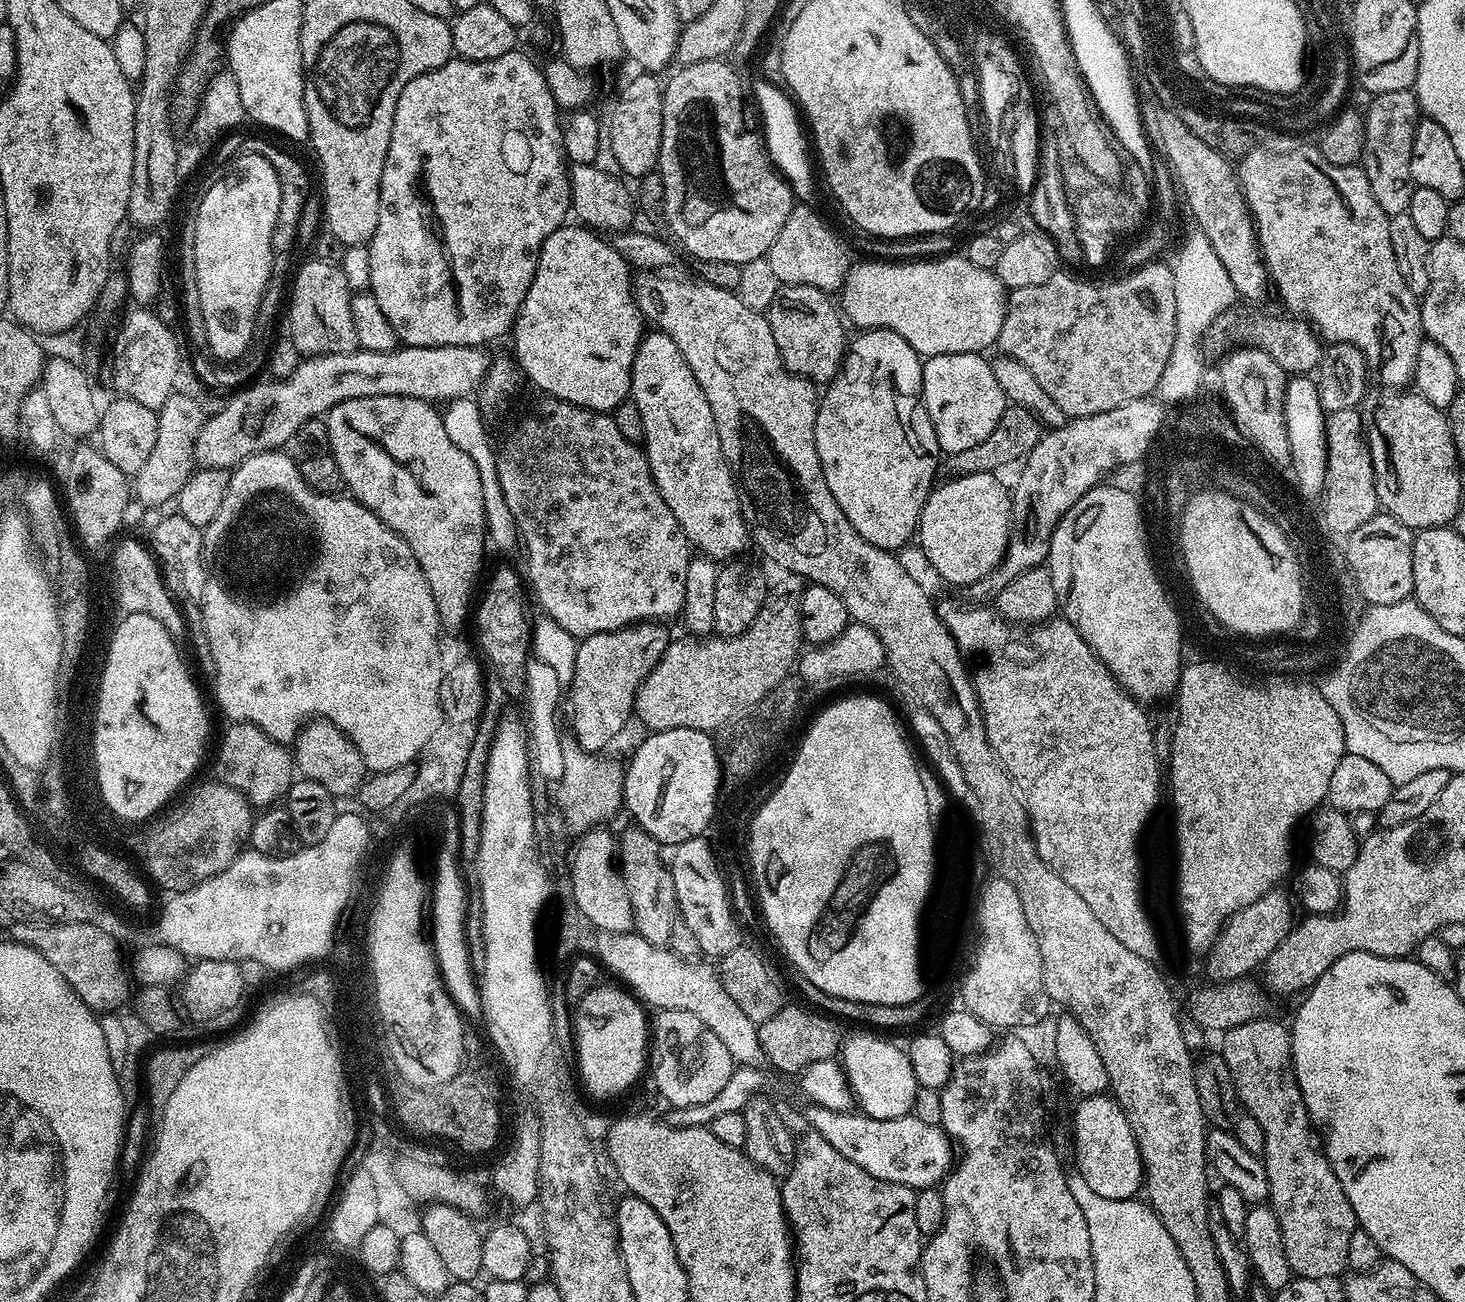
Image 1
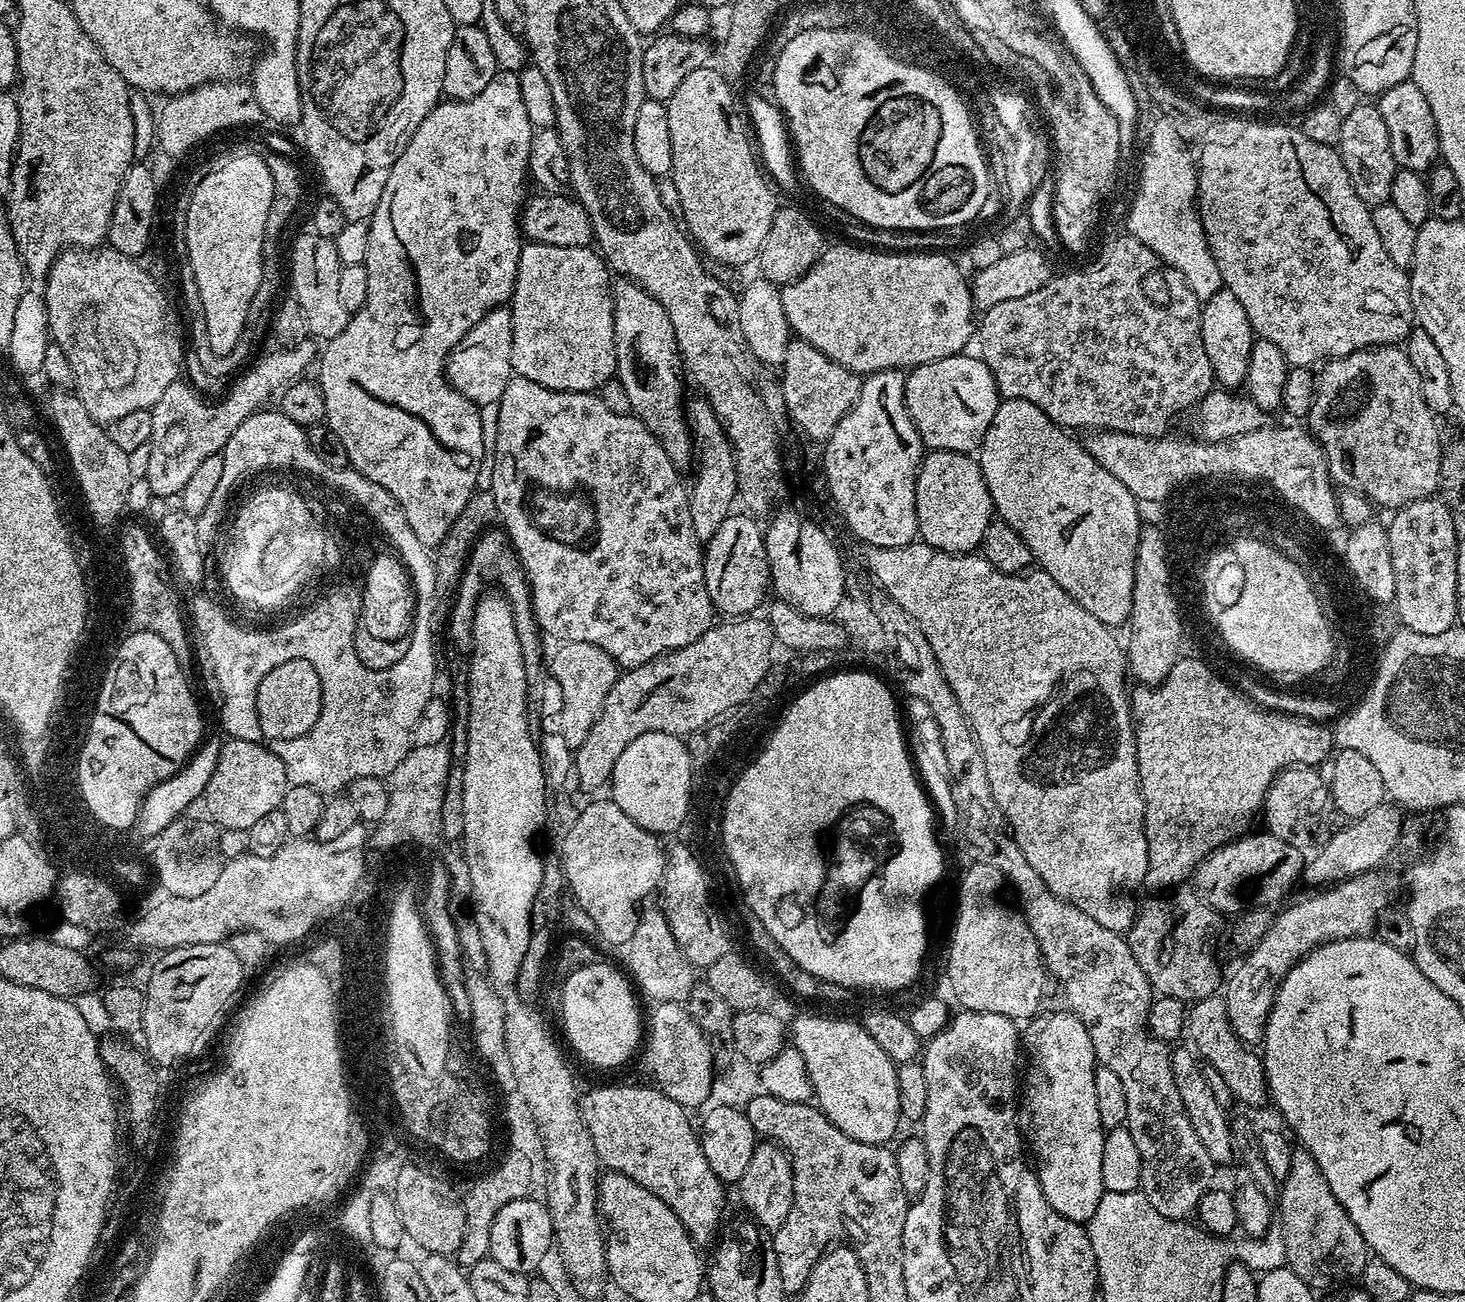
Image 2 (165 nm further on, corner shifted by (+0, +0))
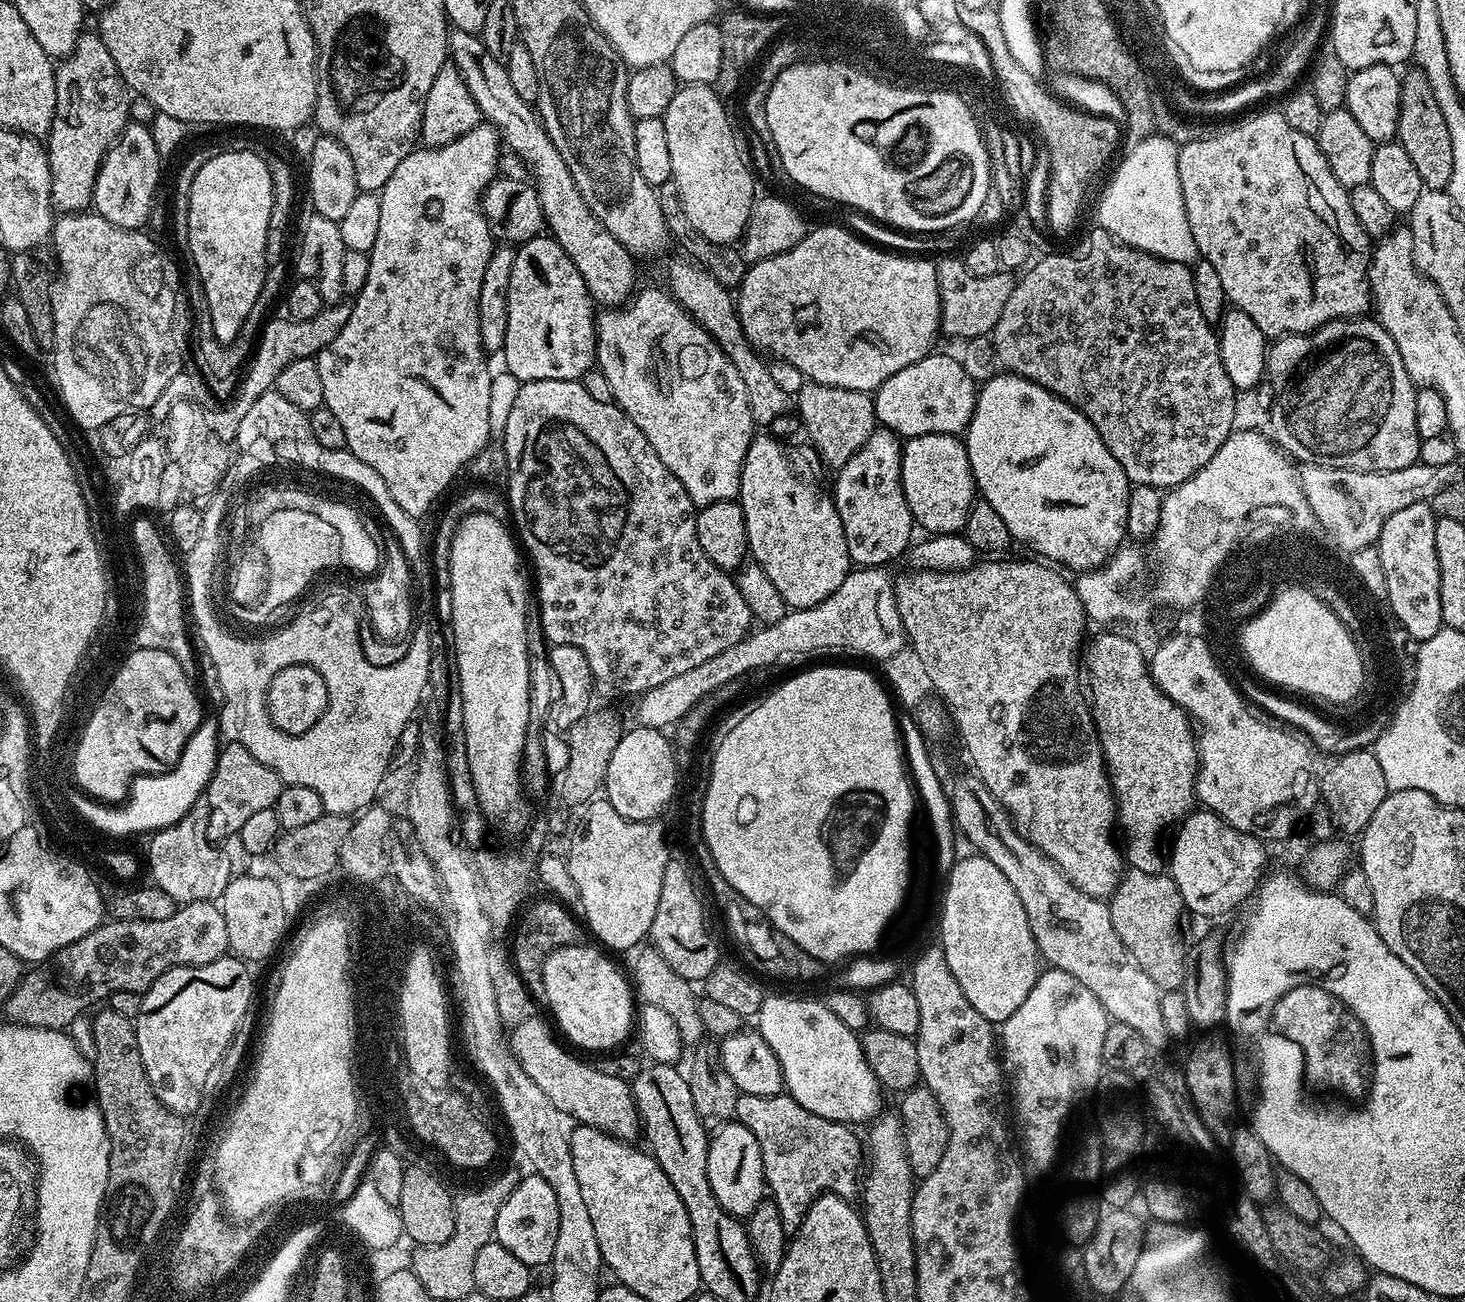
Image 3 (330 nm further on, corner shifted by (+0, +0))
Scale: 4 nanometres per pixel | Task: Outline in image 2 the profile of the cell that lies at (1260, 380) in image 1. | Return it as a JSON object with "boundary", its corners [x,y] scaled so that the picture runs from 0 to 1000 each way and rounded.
{"boundary":[[[833,220],[831,224],[821,231],[819,237],[820,266],[823,266],[823,275],[826,275],[827,288],[833,299],[844,300],[852,291],[853,272],[856,263],[855,248],[848,236],[848,232],[840,222]]]}

